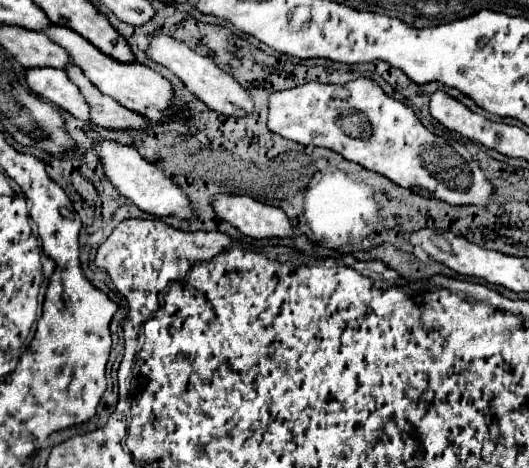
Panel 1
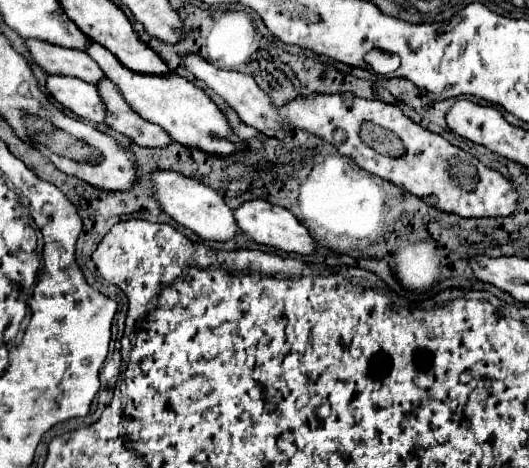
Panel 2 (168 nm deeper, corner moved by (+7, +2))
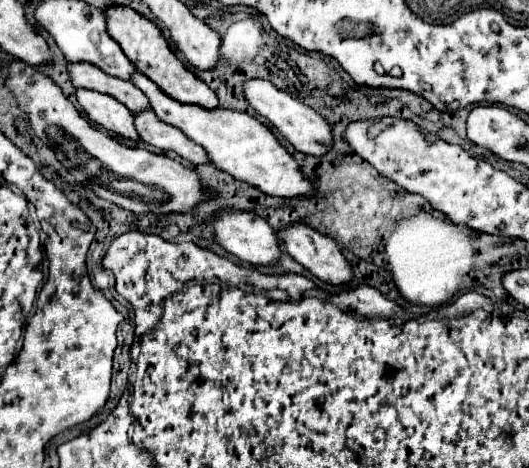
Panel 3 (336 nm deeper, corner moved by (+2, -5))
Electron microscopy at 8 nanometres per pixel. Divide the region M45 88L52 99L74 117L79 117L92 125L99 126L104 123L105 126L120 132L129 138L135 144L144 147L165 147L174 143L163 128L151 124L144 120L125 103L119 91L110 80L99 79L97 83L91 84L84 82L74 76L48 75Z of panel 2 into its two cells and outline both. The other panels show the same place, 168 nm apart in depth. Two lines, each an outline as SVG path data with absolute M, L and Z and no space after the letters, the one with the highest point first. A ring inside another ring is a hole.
M48 75L45 88L55 103L74 117L96 126L104 123L105 104L94 84L74 76Z
M99 79L94 86L105 104L105 126L124 134L141 147L165 147L174 143L163 128L151 124L133 111L110 80Z

